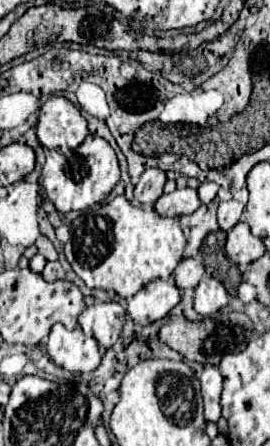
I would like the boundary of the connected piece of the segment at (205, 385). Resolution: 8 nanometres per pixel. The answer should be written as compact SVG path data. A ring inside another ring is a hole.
M207 365L201 373L201 395L205 403L205 419L217 423L221 417L221 387L223 387L223 377L217 365Z

